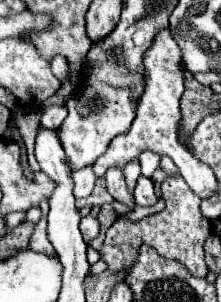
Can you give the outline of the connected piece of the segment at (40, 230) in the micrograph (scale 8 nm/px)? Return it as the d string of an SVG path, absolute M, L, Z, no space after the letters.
M42 216L36 224L34 233L30 239L30 249L49 256L57 255L55 249L47 238L47 217Z

